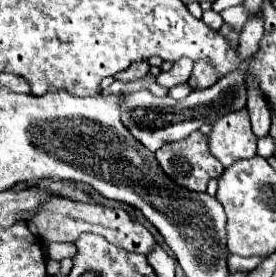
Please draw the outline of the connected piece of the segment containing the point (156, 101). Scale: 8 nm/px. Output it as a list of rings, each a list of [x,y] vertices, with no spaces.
[[[236,68],[228,76],[220,78],[214,86],[194,90],[184,100],[174,100],[170,96],[160,98],[148,90],[132,92],[128,94],[122,106],[122,122],[134,134],[134,138],[138,138],[150,152],[156,152],[160,146],[174,140],[184,140],[192,132],[200,130],[204,124],[212,124],[224,114],[242,110],[244,106],[246,106],[246,72],[242,68]]]

